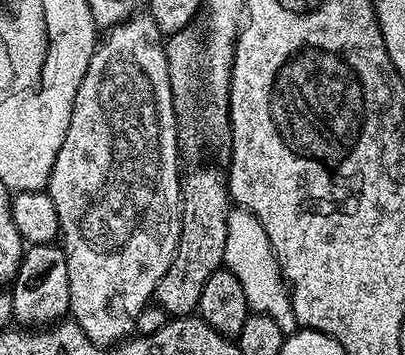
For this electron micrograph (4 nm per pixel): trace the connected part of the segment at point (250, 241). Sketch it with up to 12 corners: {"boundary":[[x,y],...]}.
{"boundary":[[248,211],[227,213],[223,262],[252,312],[296,330],[269,237]]}

